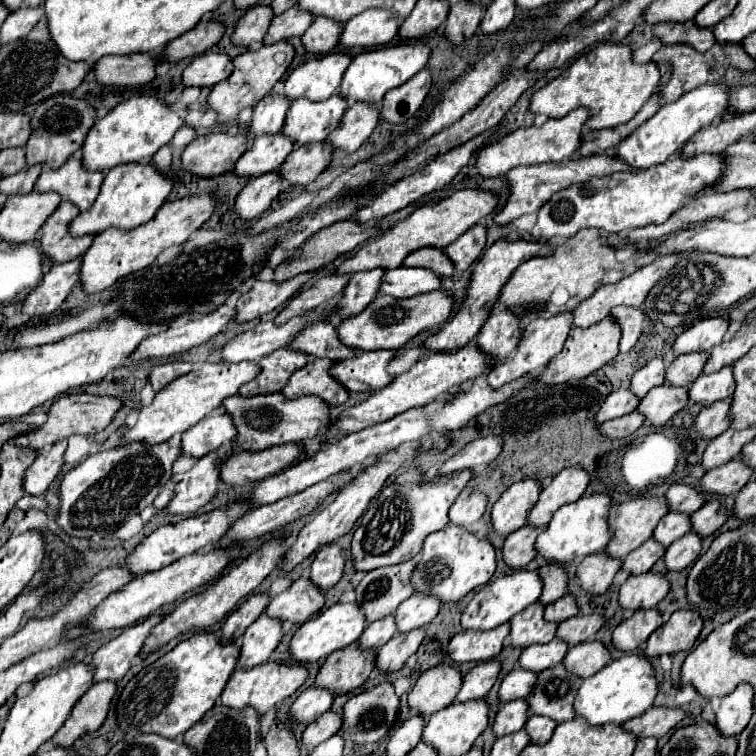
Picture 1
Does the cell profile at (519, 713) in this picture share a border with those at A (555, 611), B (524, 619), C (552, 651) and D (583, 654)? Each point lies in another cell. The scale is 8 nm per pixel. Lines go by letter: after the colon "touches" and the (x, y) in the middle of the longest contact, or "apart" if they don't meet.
A: apart
B: apart
C: apart
D: apart

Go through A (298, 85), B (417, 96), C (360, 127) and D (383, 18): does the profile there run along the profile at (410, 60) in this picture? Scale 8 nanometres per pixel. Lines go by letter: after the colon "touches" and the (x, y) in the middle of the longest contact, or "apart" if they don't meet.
A: touches (343, 74)
B: touches (400, 84)
C: touches (365, 102)
D: touches (377, 47)

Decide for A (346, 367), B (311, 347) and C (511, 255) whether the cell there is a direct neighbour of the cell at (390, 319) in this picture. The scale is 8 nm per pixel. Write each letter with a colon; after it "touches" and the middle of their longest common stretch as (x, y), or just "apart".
A: touches (376, 349)
B: touches (342, 342)
C: touches (447, 319)

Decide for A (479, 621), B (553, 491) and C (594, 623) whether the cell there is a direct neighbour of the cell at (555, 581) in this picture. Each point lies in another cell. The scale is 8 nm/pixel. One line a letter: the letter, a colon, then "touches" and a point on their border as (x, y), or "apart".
A: touches (542, 584)
B: apart
C: apart

